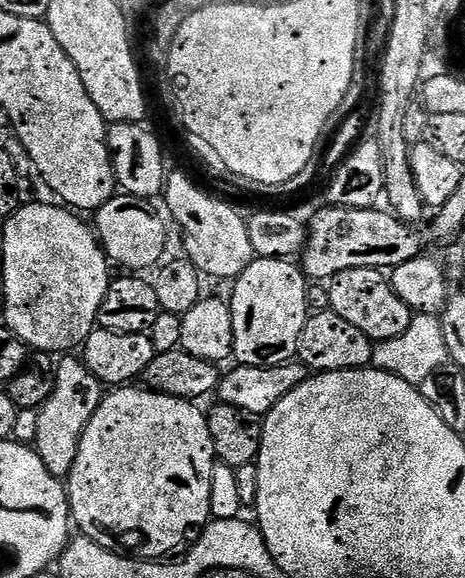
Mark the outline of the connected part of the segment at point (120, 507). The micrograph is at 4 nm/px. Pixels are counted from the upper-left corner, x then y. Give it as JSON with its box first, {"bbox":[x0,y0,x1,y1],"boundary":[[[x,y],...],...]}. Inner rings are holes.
{"bbox":[65,384,217,560],"boundary":[[[123,384],[112,390],[115,391],[112,394],[110,391],[104,397],[103,403],[97,408],[97,412],[93,412],[93,420],[89,420],[89,424],[79,441],[77,460],[73,464],[71,473],[65,479],[73,522],[82,537],[91,539],[99,546],[118,548],[120,551],[126,552],[128,555],[140,560],[163,560],[168,556],[174,555],[171,553],[191,533],[194,535],[200,528],[206,527],[211,518],[211,493],[213,492],[213,472],[217,465],[217,455],[215,452],[215,441],[207,422],[208,415],[205,413],[205,410],[199,407],[202,405],[196,404],[194,401],[162,394],[160,390],[144,388],[139,384]]]}

